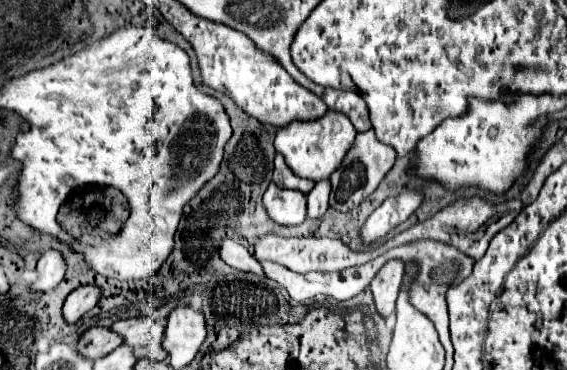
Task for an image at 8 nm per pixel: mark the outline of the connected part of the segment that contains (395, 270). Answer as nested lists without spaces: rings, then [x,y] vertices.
[[[391,260],[377,272],[377,276],[371,282],[371,292],[375,298],[377,312],[383,318],[389,318],[395,312],[395,300],[399,294],[401,280],[403,280],[403,262]]]

